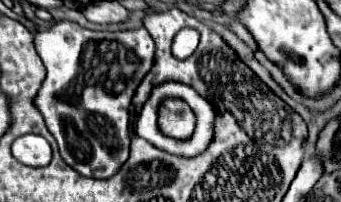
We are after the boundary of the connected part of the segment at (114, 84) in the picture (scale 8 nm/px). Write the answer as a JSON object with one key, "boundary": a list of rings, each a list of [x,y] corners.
{"boundary":[[[59,21],[45,31],[35,31],[35,49],[47,67],[47,77],[41,83],[39,93],[33,103],[45,119],[47,129],[59,145],[59,153],[67,165],[77,173],[91,179],[113,177],[129,159],[129,107],[131,99],[143,81],[143,77],[153,67],[155,43],[145,29],[137,31],[89,31],[71,21]]]}

